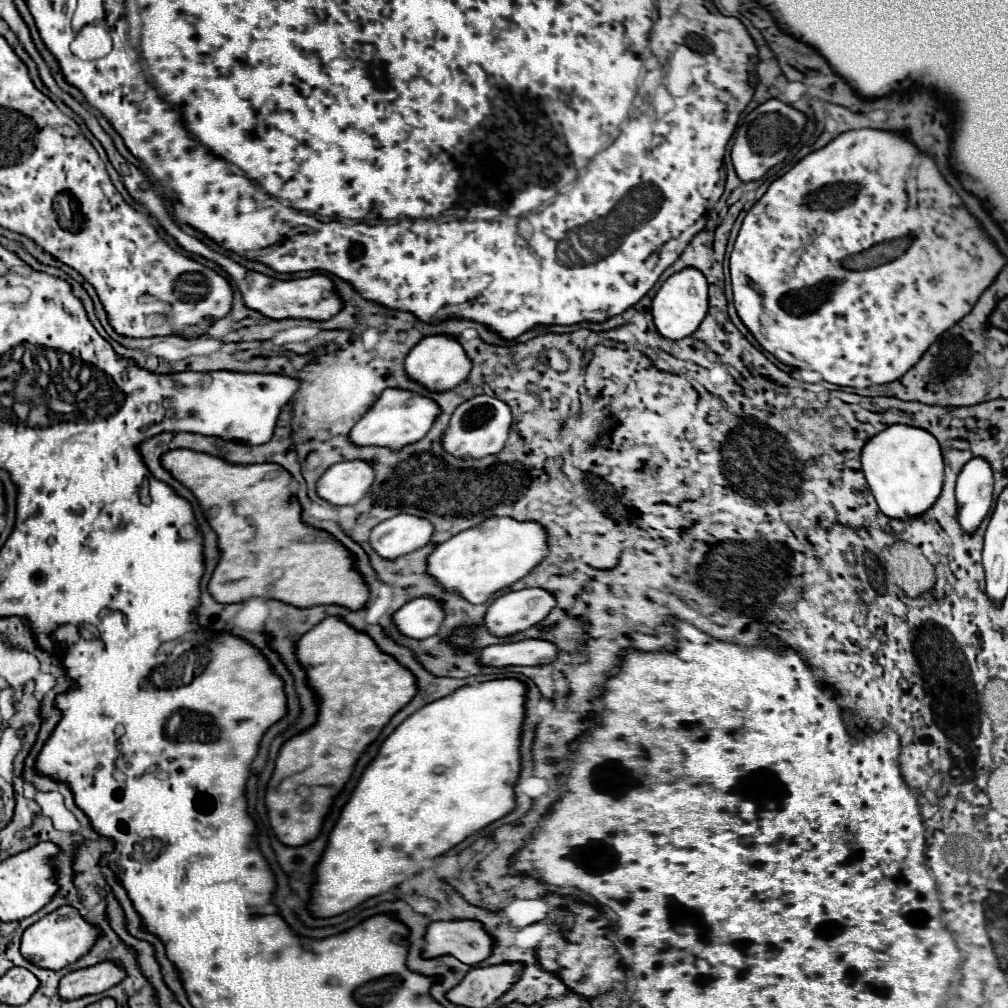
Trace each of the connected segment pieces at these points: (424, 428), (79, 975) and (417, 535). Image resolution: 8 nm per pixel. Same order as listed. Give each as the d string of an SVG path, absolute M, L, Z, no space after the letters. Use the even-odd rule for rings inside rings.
M388 388L382 392L376 404L360 418L360 422L350 430L348 440L354 446L382 446L382 448L398 452L404 446L422 440L438 414L440 414L440 408L434 400L418 396L414 392Z
M100 962L90 968L74 970L66 974L58 984L58 996L62 1000L78 1000L90 994L102 994L126 978L126 972L114 962Z
M394 516L370 532L370 546L378 556L396 560L428 544L430 536L432 524L428 524L428 520L420 520L418 516Z

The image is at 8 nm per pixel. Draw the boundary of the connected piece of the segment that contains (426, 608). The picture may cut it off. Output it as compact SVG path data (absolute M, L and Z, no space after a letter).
M424 598L410 600L392 614L392 624L396 626L396 630L402 636L414 640L424 640L434 636L440 630L442 620L444 620L442 604Z

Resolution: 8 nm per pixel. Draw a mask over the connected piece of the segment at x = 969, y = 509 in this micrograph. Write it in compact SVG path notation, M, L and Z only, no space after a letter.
M970 460L956 482L958 522L966 534L974 534L992 506L992 468L986 460Z

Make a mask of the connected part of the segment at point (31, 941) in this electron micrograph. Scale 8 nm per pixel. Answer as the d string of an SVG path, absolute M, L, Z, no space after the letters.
M64 906L24 930L20 940L20 954L40 968L60 970L82 958L92 948L98 934L100 930L86 922L84 918L80 918L72 906Z

